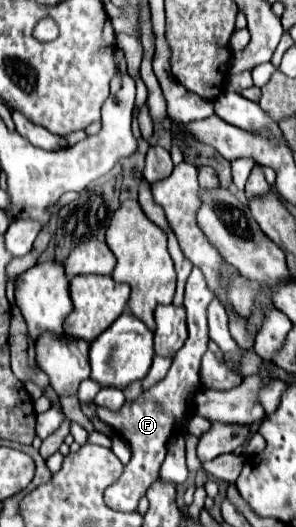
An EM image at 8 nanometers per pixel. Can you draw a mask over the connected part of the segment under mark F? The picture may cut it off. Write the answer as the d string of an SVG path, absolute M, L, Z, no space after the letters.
M198 267L192 269L188 281L186 281L186 295L184 295L184 307L188 315L188 339L184 347L174 355L172 367L168 375L158 381L154 387L144 391L138 399L126 401L120 411L110 411L106 407L96 407L98 419L102 419L106 425L110 425L122 439L128 441L132 449L132 459L126 465L122 477L106 489L106 505L118 511L136 511L138 499L146 493L146 489L158 479L160 465L164 461L164 455L168 451L168 441L180 433L182 423L194 409L194 395L200 391L200 359L208 349L208 305L214 299L214 293L210 293L210 287L206 285L206 279L202 277L202 271Z

